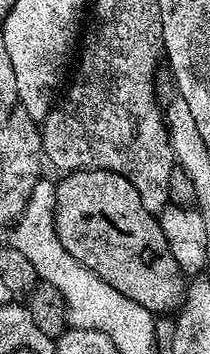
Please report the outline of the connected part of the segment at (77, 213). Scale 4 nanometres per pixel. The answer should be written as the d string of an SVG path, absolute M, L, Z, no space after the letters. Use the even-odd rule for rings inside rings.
M79 169L78 172L69 173L59 179L61 181L58 181L56 185L56 234L58 239L62 239L62 247L66 247L66 251L70 251L70 255L74 255L74 259L78 259L78 263L82 263L87 269L94 271L94 275L106 279L106 283L110 283L110 287L114 287L114 291L122 291L122 295L126 295L126 299L134 299L134 303L138 303L138 307L146 307L154 315L168 315L171 314L168 313L171 309L172 312L179 310L184 303L186 292L185 274L178 267L174 255L170 255L170 243L166 243L166 235L162 235L162 227L157 214L146 211L146 206L138 196L138 191L134 191L134 183L130 183L130 179L126 179L114 171L105 169Z

